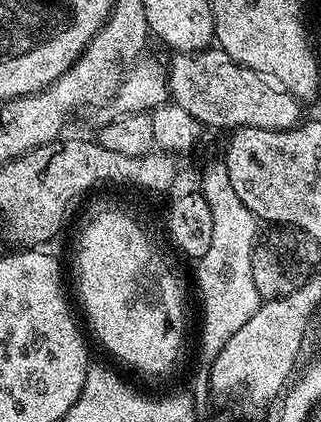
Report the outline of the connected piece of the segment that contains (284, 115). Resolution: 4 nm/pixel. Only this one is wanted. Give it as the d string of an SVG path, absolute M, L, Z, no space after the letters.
M220 47L200 49L197 53L173 53L171 59L173 62L170 63L169 69L167 65L167 84L172 104L183 107L191 115L195 115L195 119L199 119L202 127L209 128L210 125L213 129L225 129L224 131L246 129L247 127L283 131L284 129L296 129L302 124L302 102L298 98L278 87L268 76L235 63L235 59L231 59L231 55L227 55Z

